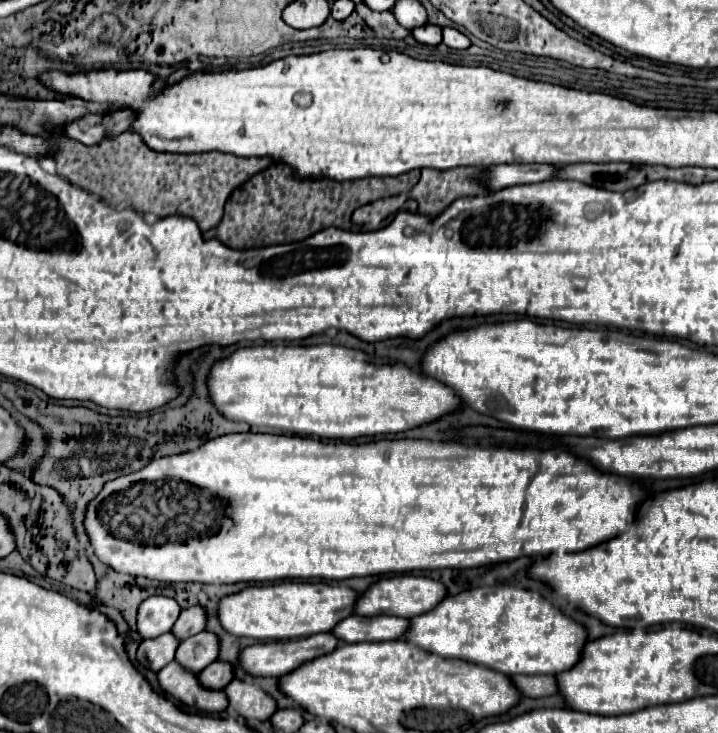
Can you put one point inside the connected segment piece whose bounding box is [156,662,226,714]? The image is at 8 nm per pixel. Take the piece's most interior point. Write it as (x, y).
(182, 685)

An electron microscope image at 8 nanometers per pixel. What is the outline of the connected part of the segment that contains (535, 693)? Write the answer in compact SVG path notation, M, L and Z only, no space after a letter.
M518 674L518 676L512 676L510 680L522 696L540 698L540 696L556 694L556 682L554 682L554 676L550 674L538 674L538 676Z

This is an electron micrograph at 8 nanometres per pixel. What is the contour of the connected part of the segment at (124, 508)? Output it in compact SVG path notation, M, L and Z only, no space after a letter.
M226 434L206 440L196 450L156 458L148 466L136 472L106 482L104 488L96 494L96 500L90 500L90 504L86 506L84 530L100 562L104 562L116 572L142 576L158 582L236 584L236 582L274 582L286 578L346 580L356 576L374 576L374 574L392 574L392 572L410 572L410 570L476 568L484 564L514 560L520 556L544 556L556 550L580 552L584 548L600 544L602 540L616 536L616 532L620 532L624 524L630 524L632 514L636 512L636 508L642 504L644 498L646 492L638 484L618 476L600 476L600 472L592 472L588 464L572 460L568 452L538 452L538 450L510 452L508 448L500 446L448 440L432 442L432 440L410 440L410 438L398 438L398 440L382 438L372 442L344 442L344 440L322 442L322 440L286 436L286 434Z

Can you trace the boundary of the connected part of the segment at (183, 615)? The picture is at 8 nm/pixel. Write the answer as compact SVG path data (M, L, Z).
M200 606L196 608L188 608L188 610L182 610L176 624L172 626L172 634L178 638L178 640L186 640L198 632L202 632L206 626L206 614Z

